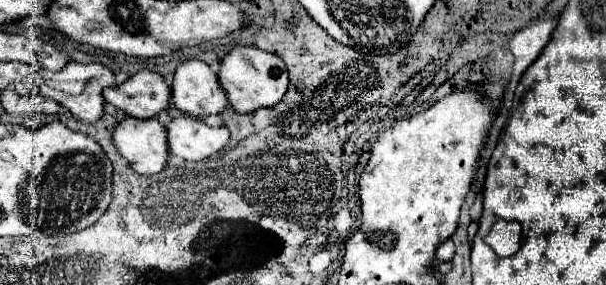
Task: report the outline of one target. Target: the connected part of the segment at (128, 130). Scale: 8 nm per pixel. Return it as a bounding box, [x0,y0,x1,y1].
[114,117,168,175]

